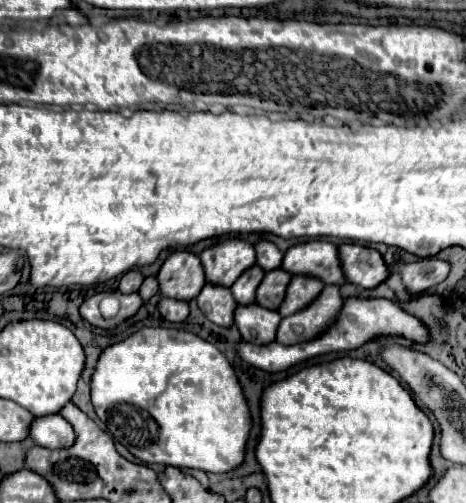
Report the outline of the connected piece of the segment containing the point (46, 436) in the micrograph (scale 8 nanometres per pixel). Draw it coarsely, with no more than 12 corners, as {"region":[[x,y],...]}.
{"region":[[59,414],[37,416],[29,438],[35,444],[67,448],[73,428]]}

